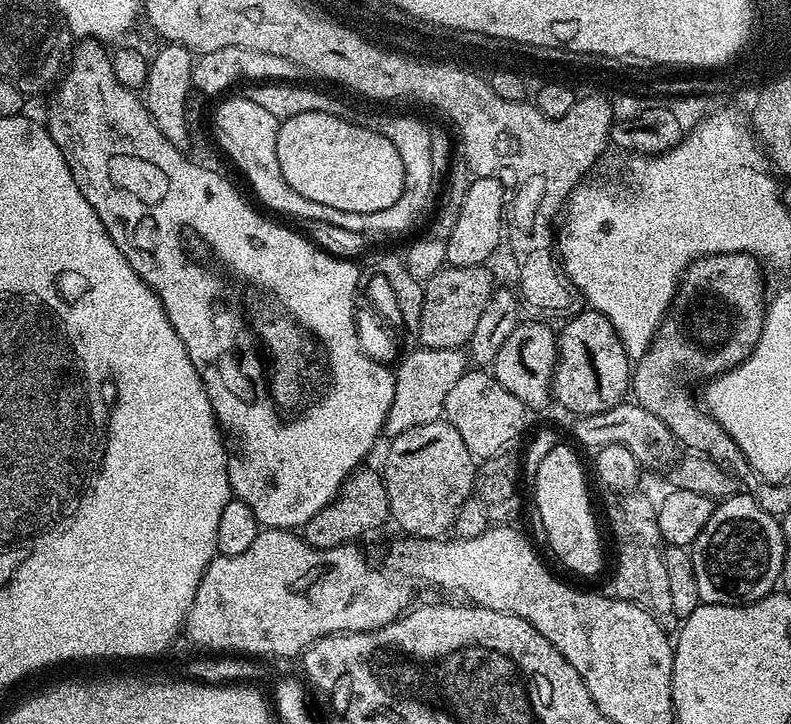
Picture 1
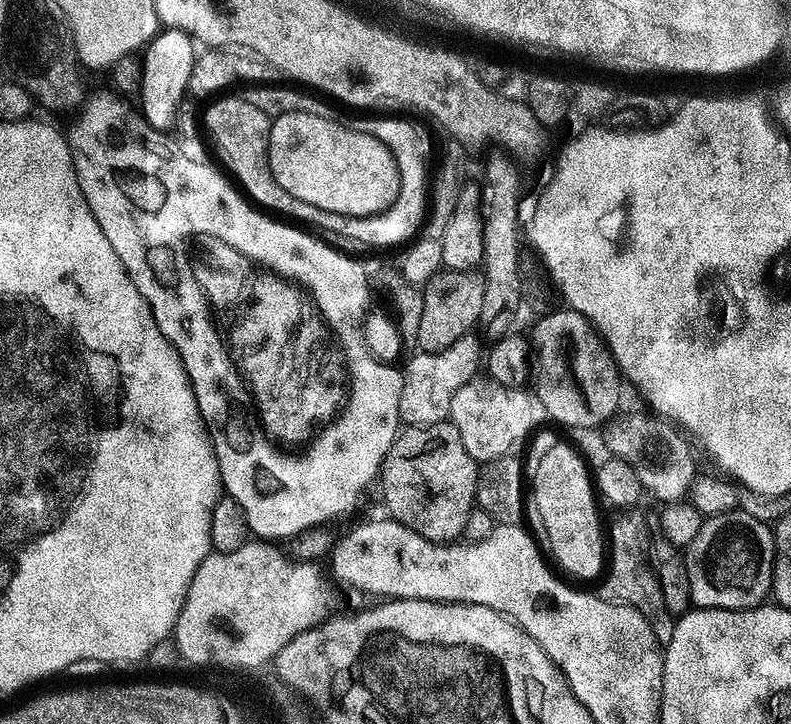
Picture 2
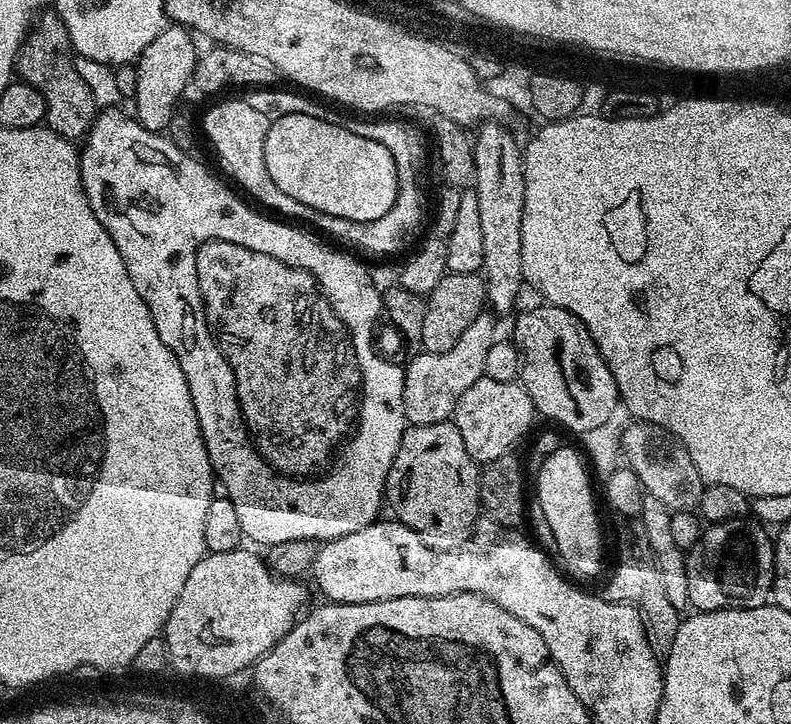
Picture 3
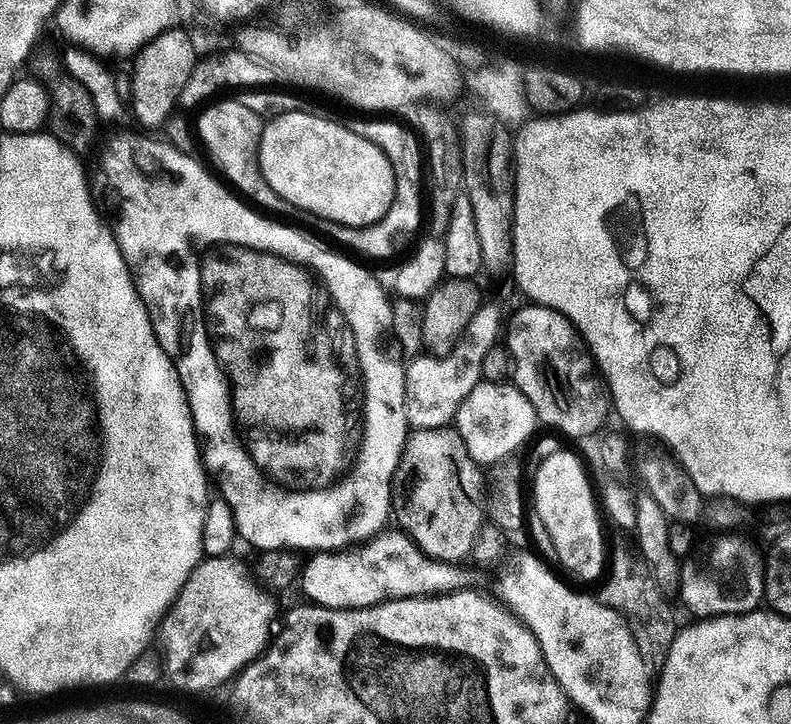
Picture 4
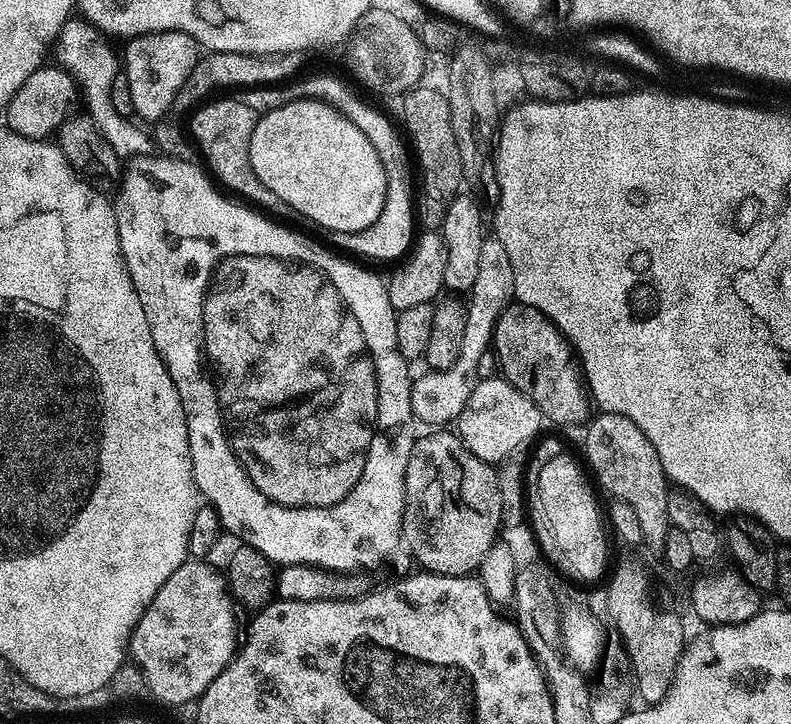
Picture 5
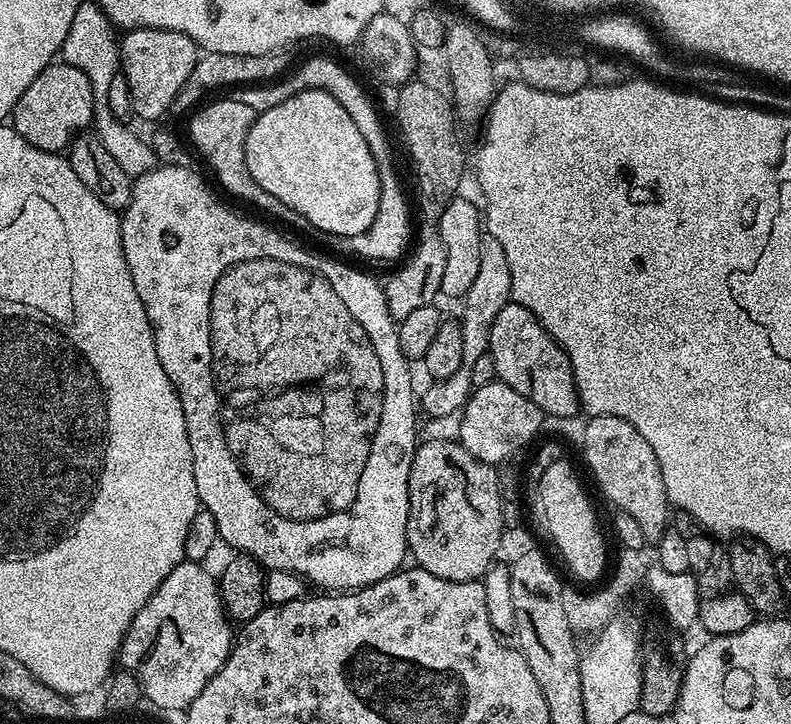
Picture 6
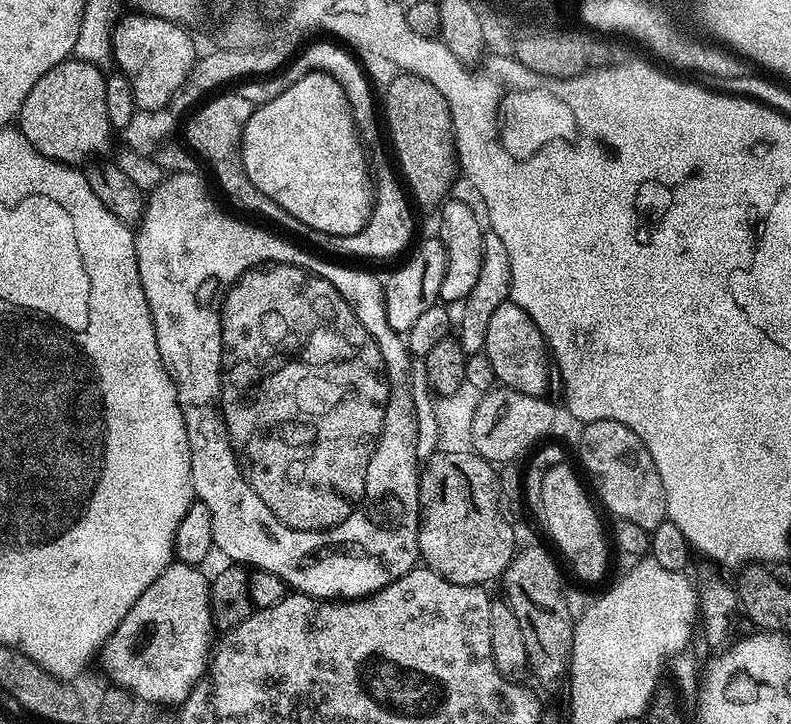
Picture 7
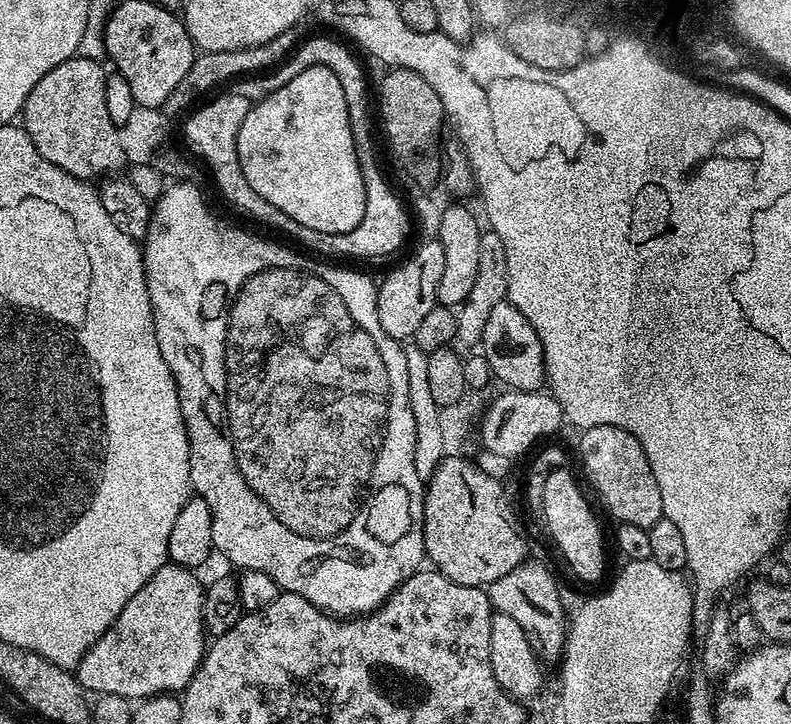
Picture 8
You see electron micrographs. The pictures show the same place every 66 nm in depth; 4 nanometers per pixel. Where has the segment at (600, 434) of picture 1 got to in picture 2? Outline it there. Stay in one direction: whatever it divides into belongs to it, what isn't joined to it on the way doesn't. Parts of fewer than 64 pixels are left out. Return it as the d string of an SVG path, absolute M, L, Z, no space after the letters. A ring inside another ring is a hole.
M645 412L617 415L601 431L605 446L615 457L623 458L636 466L643 489L648 489L663 503L677 503L690 491L698 475L692 450L673 423L663 417Z

